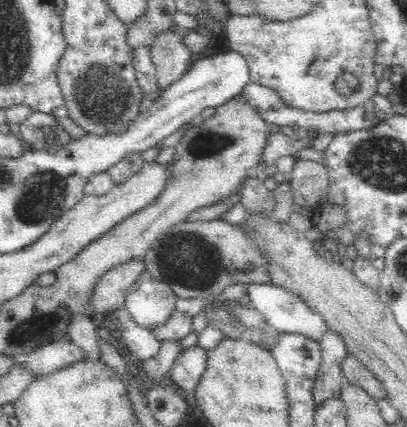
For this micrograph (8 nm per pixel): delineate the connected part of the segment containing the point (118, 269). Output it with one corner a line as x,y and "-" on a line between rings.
145,257
119,262
101,275
94,286
96,313
124,307
125,293
147,272

